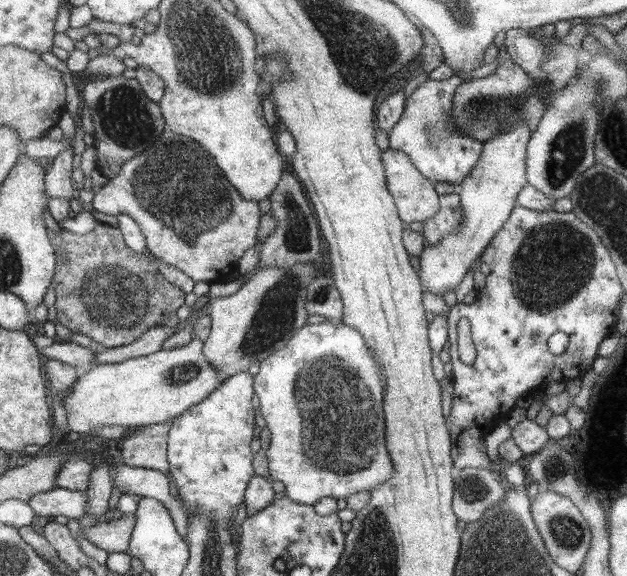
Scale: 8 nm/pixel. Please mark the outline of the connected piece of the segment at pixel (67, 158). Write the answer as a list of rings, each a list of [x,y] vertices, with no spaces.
[[[72,147],[53,159],[53,163],[47,168],[46,173],[48,197],[64,197],[65,199],[76,197],[78,189],[73,181],[73,165],[75,163],[73,163]]]

